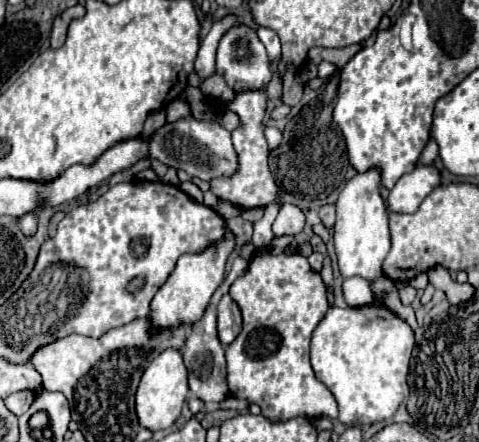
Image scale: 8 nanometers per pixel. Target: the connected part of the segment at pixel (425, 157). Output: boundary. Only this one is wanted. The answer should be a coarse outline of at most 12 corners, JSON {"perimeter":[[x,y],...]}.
{"perimeter":[[431,139],[419,157],[419,165],[433,165],[437,143]]}

